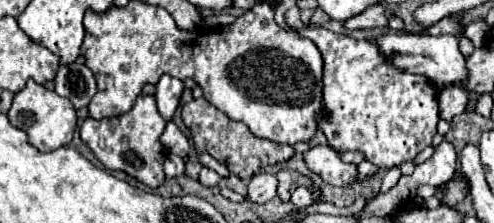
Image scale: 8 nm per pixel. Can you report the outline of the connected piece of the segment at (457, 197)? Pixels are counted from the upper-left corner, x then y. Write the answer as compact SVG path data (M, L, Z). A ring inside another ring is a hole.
M466 176L452 178L450 182L444 184L444 200L442 200L442 204L456 206L468 196L468 192L470 192L470 184L468 184Z

